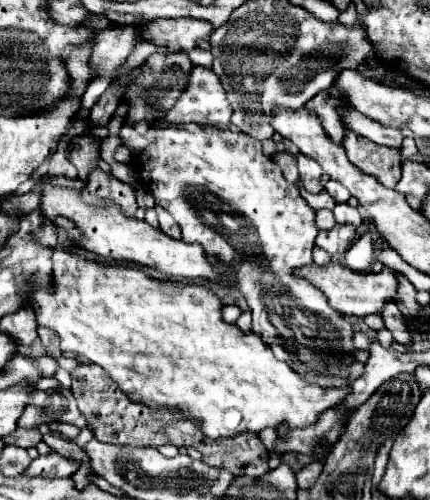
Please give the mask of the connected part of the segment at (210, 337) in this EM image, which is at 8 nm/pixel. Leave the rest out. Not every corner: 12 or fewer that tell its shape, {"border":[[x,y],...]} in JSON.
{"border":[[52,250],[18,284],[62,352],[210,438],[306,428],[320,388],[206,286]]}

